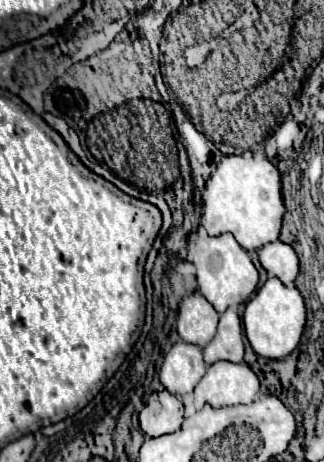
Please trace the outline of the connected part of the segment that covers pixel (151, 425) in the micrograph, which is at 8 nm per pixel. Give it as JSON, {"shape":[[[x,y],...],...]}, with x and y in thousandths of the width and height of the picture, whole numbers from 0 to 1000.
{"shape":[[[509,842],[491,851],[466,851],[441,890],[429,894],[429,911],[441,937],[466,946],[546,933],[552,916],[565,911],[565,872],[546,855]]]}

